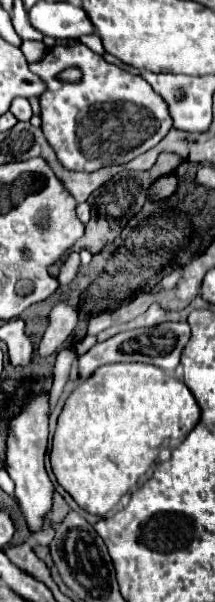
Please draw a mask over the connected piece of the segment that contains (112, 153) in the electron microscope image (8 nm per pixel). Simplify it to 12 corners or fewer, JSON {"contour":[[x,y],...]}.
{"contour":[[84,44],[30,70],[42,132],[68,170],[126,164],[172,128],[150,84]]}

